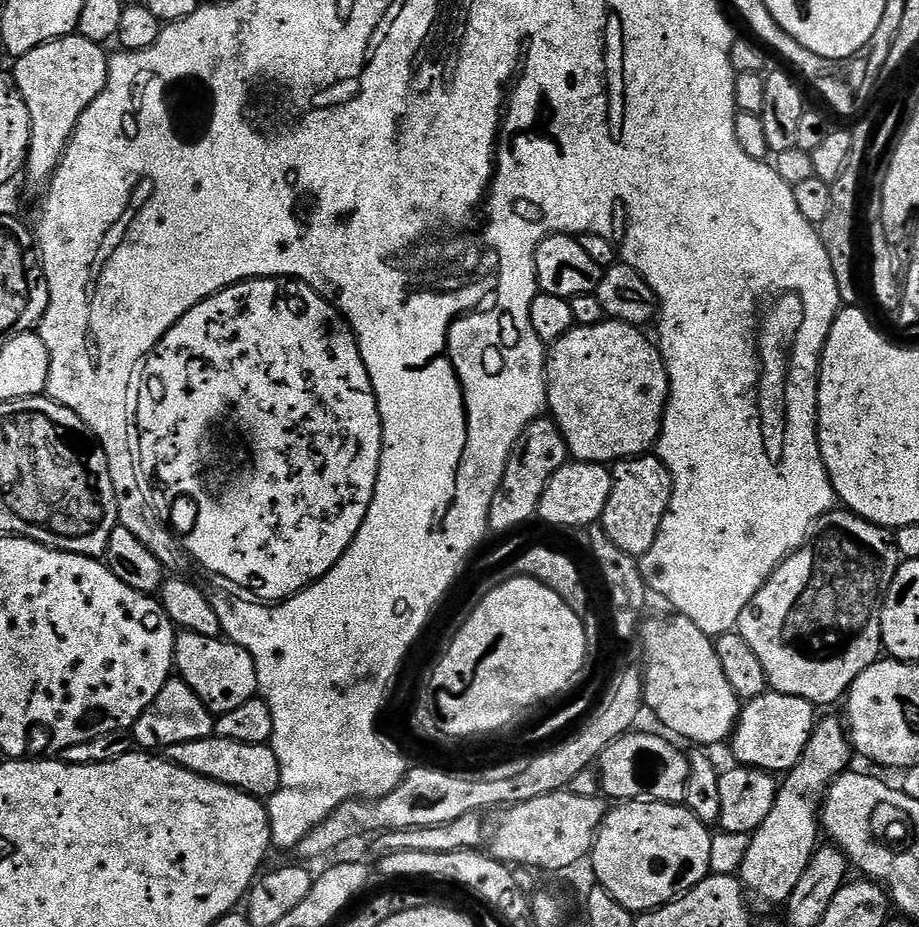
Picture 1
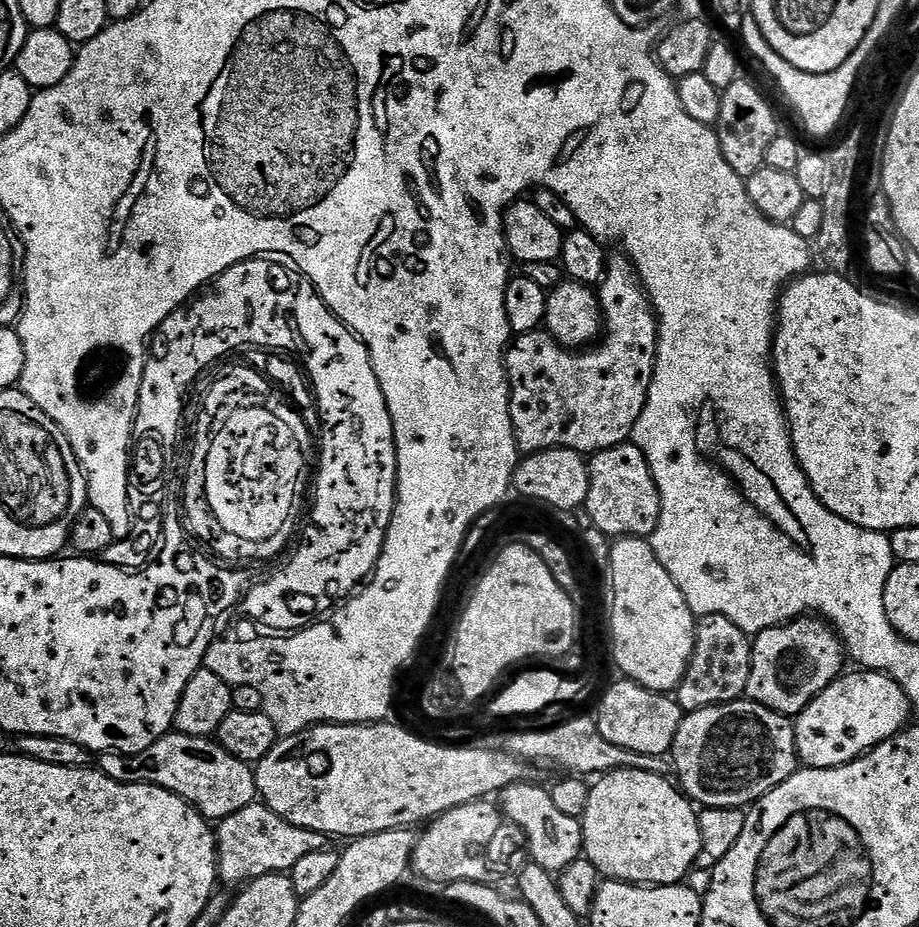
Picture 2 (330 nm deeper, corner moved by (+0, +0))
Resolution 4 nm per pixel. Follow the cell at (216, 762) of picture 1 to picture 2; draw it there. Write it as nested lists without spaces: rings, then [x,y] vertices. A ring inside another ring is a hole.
[[[173,730],[138,754],[123,756],[121,752],[106,752],[99,760],[99,771],[114,778],[114,782],[153,784],[170,790],[209,822],[219,822],[230,814],[238,814],[238,810],[250,806],[258,796],[253,765],[234,758],[234,754],[227,752],[219,742],[206,736],[187,736]]]

